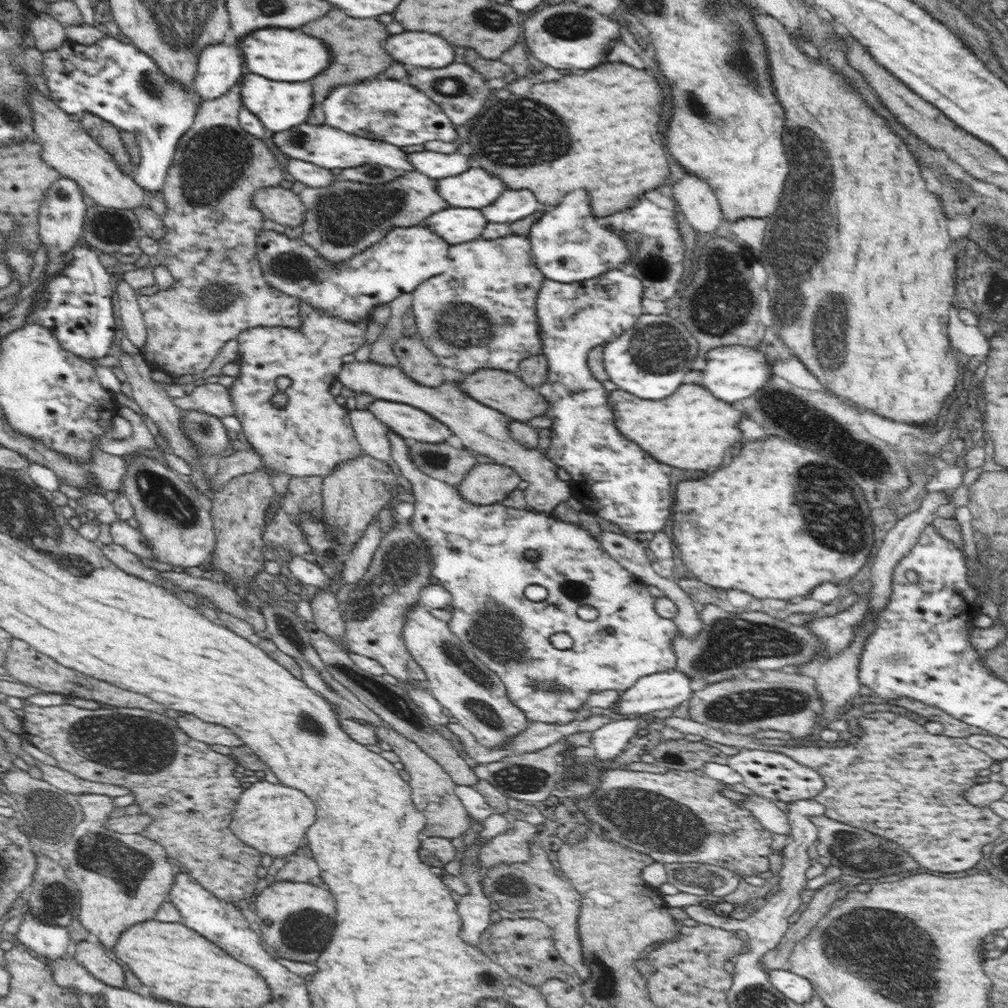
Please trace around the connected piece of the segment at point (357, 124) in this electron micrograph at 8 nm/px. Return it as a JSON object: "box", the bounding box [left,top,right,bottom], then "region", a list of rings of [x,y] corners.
{"box":[321,80,458,146],"region":[[[362,80],[335,86],[321,102],[325,124],[348,134],[387,142],[394,146],[416,146],[432,140],[452,142],[458,138],[448,115],[418,87],[398,80]]]}

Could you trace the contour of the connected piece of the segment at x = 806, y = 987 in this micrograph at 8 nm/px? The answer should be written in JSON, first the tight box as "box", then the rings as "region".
{"box":[768,967,815,1005],"region":[[[786,967],[782,969],[768,970],[768,976],[772,985],[774,985],[780,993],[782,993],[788,1000],[793,1000],[799,1005],[808,1002],[815,992],[815,987],[810,979],[804,978],[800,975],[794,974],[787,970]]]}

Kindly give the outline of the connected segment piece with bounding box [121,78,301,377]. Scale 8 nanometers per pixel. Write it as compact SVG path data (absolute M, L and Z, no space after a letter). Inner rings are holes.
M242 80L225 95L201 101L194 114L190 130L182 136L172 164L168 168L162 190L166 212L161 216L166 234L159 241L159 251L150 256L144 268L121 268L124 281L134 289L147 288L155 284L153 269L165 266L174 278L171 288L159 290L151 296L137 298L147 328L147 337L142 355L151 370L160 370L176 377L204 372L218 356L228 340L253 327L296 327L301 325L299 300L278 291L264 279L258 261L256 238L264 230L263 215L252 203L252 194L260 188L279 186L284 180L284 164L278 160L278 151L268 142L247 133L239 123L239 110L243 107L240 95ZM248 308L254 308L252 316Z

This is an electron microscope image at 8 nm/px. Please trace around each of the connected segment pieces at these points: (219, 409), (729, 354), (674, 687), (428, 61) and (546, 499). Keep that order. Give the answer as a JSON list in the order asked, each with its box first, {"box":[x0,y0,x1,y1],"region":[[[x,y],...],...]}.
[{"box":[171,383,235,419],"region":[[[220,383],[196,385],[190,396],[171,400],[182,411],[200,411],[218,419],[235,416],[231,392]]]},{"box":[700,345,775,402],"region":[[[742,345],[720,346],[716,350],[712,349],[704,357],[704,369],[701,369],[700,384],[706,386],[716,398],[726,400],[726,402],[736,402],[744,400],[752,394],[756,394],[760,388],[764,388],[770,378],[775,376],[772,365],[768,359],[758,353],[754,347]]]},{"box":[612,669,691,714],"region":[[[674,669],[639,678],[612,708],[621,714],[646,714],[672,709],[691,700],[690,677]]]},{"box":[386,32,454,69],"region":[[[402,32],[386,40],[386,50],[408,67],[428,69],[444,68],[454,63],[454,48],[436,34],[428,32]]]},{"box":[336,361,571,514],"region":[[[372,361],[343,363],[342,370],[336,380],[348,390],[364,393],[379,400],[398,402],[414,406],[442,422],[454,435],[462,441],[465,449],[484,454],[492,462],[512,468],[524,481],[530,483],[526,502],[533,510],[552,514],[561,501],[566,501],[571,494],[569,482],[558,478],[559,467],[549,460],[546,453],[538,449],[525,448],[510,435],[510,418],[502,412],[493,410],[474,398],[467,396],[458,381],[444,381],[440,386],[424,386],[410,379],[398,366],[386,366]]]}]

